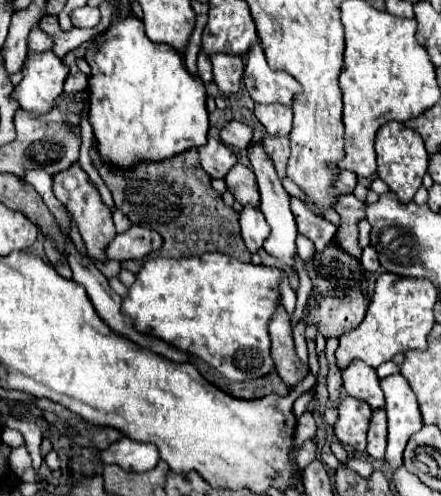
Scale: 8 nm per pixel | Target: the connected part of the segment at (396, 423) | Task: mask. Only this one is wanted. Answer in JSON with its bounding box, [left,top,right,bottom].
[380,373,424,469]

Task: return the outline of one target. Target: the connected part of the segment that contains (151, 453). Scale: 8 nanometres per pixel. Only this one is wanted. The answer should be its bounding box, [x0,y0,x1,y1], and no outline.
[102,437,158,473]

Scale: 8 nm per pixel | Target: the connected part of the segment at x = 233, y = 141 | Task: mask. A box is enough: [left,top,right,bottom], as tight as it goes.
[220,121,252,149]

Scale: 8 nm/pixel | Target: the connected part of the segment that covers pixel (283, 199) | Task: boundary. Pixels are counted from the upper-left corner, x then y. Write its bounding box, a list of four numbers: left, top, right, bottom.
[248,143,296,269]

